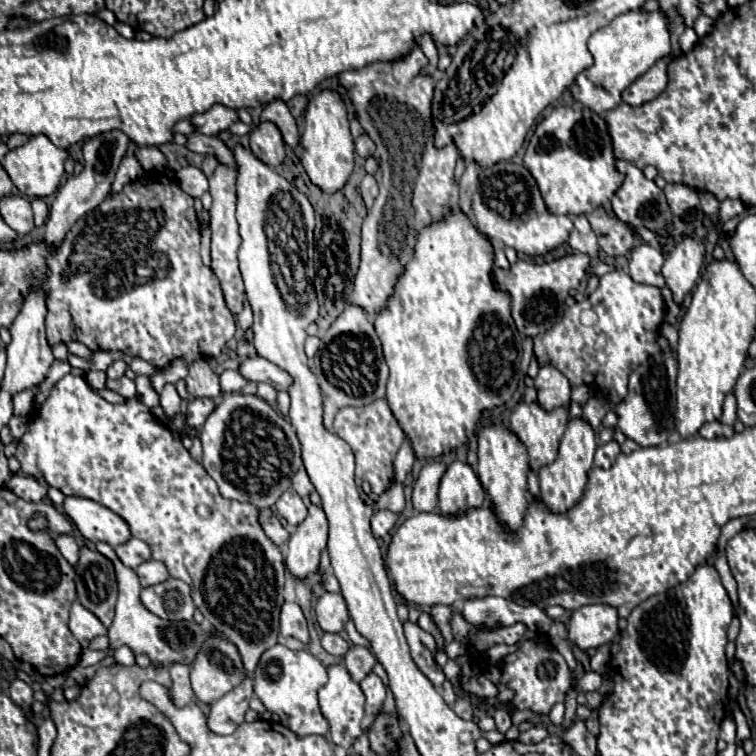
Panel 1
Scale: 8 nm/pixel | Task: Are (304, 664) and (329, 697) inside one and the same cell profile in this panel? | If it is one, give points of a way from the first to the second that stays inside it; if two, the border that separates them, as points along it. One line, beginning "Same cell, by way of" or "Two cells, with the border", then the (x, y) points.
Two cells, with the border (327, 668), (328, 682), (318, 691), (318, 699), (322, 715), (330, 724), (328, 738)

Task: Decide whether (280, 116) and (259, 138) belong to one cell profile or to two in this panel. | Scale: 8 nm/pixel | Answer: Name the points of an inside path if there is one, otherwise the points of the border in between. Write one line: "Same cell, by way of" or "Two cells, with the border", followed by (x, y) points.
Two cells, with the border (258, 121), (274, 123), (274, 125), (276, 125), (276, 127), (278, 127), (278, 129), (280, 129), (281, 131), (286, 149)

